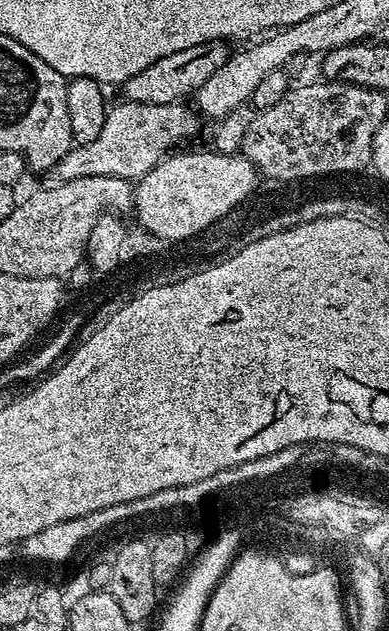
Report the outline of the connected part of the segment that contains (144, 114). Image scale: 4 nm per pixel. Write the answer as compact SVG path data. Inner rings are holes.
M120 101L117 107L109 106L104 116L102 133L98 133L98 138L90 141L90 145L73 146L72 150L66 153L66 157L62 157L62 161L58 161L58 165L52 168L51 178L54 177L56 183L74 181L78 177L122 177L129 181L138 181L143 175L150 173L150 169L168 158L170 153L183 148L187 139L192 139L199 133L201 116L191 106L188 108L188 105L184 101L166 105Z

